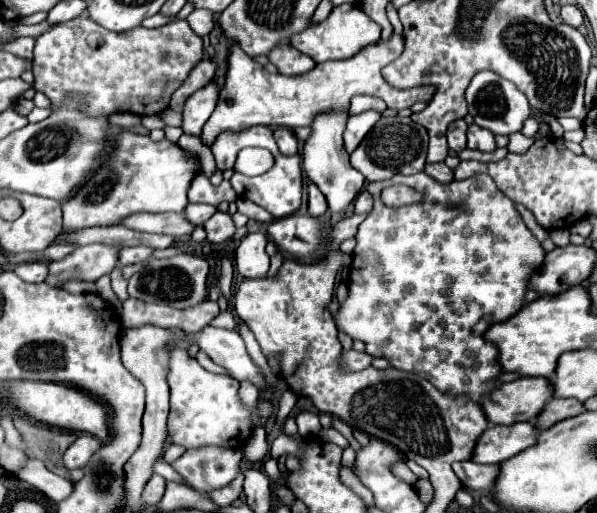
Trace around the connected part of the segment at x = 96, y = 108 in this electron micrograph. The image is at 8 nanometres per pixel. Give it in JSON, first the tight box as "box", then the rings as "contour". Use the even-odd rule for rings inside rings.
{"box":[32,16,204,116],"contour":[[[80,16],[72,22],[54,24],[44,34],[36,38],[32,70],[34,70],[34,88],[44,92],[52,100],[52,108],[60,106],[68,94],[80,92],[88,96],[86,110],[88,114],[112,114],[112,112],[132,112],[138,116],[160,114],[168,108],[174,90],[188,78],[190,70],[202,60],[204,46],[202,38],[192,32],[186,20],[170,22],[162,28],[148,30],[138,26],[136,30],[128,30],[124,34],[116,34],[96,26],[88,16]]]}

